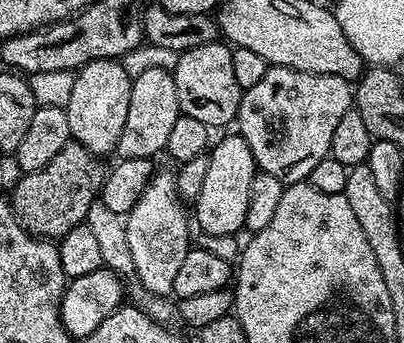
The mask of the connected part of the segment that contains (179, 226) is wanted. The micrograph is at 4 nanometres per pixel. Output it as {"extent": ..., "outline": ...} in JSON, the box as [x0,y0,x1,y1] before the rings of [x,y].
{"extent":[124,170,190,295],"outline":[[[157,170],[124,221],[126,241],[130,241],[130,254],[134,257],[135,282],[140,282],[145,287],[143,290],[150,295],[172,295],[174,273],[178,273],[178,268],[182,266],[182,261],[190,250],[190,215],[189,212],[187,215],[176,201],[178,194],[175,174],[171,170]]]}

